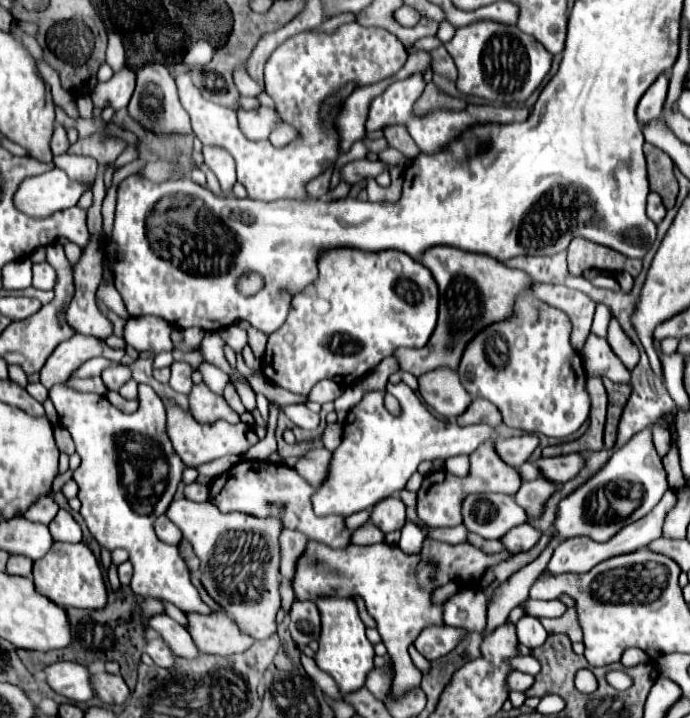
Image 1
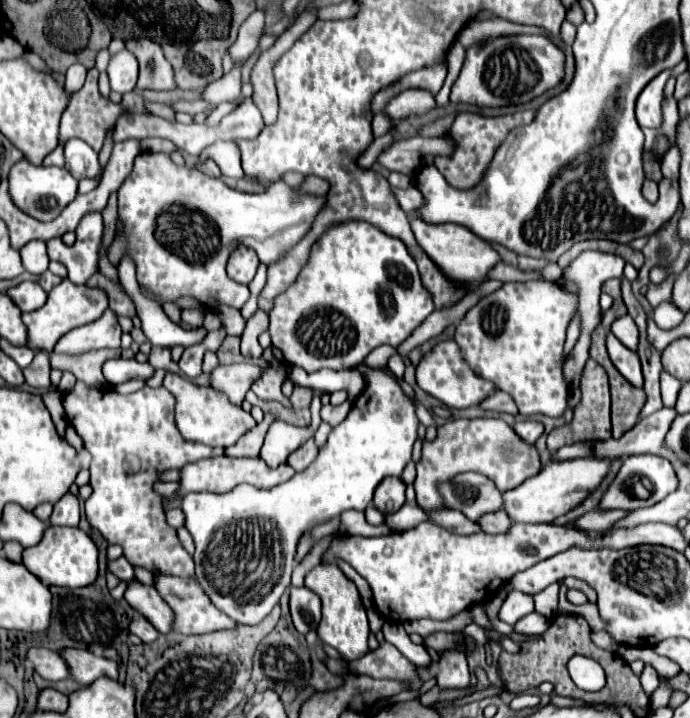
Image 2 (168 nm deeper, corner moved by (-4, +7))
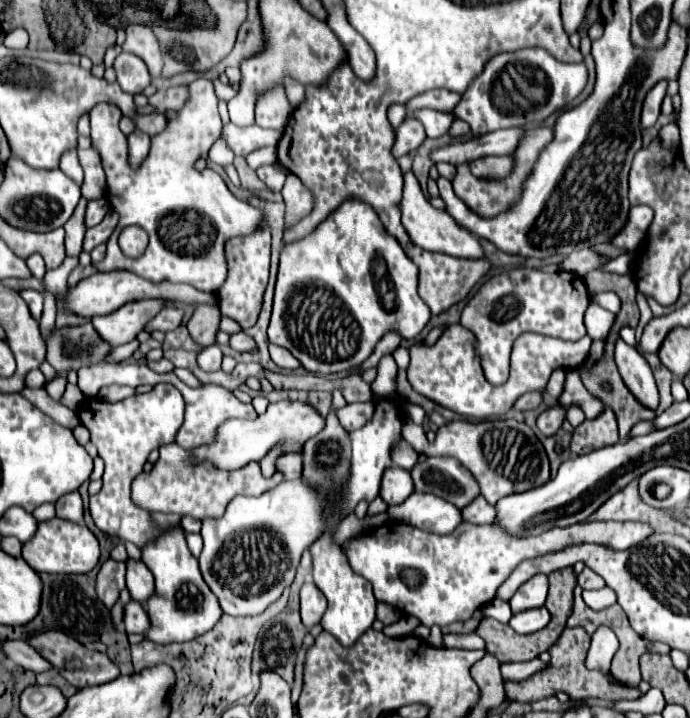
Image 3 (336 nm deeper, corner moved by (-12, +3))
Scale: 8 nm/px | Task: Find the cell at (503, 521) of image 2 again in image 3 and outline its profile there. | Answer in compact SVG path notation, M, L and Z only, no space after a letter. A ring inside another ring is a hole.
M478 496L470 506L464 508L462 516L470 524L494 524L496 508L492 504L488 504L482 496Z

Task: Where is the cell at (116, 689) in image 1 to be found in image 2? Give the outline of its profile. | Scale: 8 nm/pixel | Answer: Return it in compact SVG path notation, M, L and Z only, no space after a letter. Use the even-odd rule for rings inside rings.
M68 648L68 650L62 650L60 656L68 664L72 680L76 680L82 686L88 686L90 682L94 682L100 676L118 678L118 662L96 656L96 654L88 652L88 650Z

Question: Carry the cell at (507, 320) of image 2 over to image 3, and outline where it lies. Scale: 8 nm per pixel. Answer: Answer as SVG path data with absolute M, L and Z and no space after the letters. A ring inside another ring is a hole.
M516 268L488 280L466 304L460 324L476 336L478 356L482 360L486 380L490 384L502 384L510 374L512 346L520 334L534 332L560 340L580 340L586 334L582 322L586 308L588 292L578 274L548 274L532 268Z

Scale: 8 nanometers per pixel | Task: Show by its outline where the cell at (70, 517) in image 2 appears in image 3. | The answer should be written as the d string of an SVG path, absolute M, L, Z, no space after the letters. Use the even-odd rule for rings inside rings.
M78 492L66 494L56 502L56 516L62 520L70 520L70 522L80 524L82 514L84 514L84 508L82 508L82 498Z

